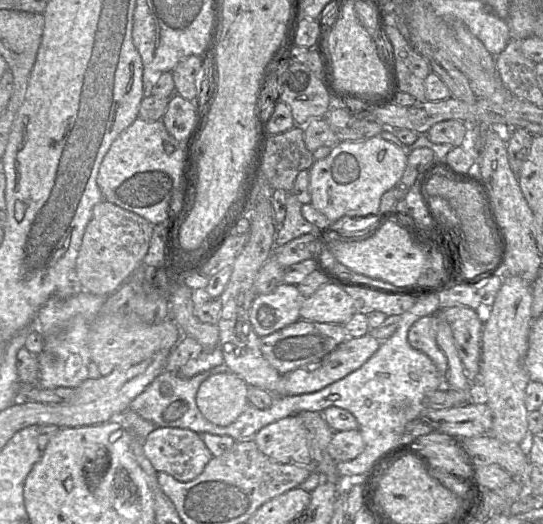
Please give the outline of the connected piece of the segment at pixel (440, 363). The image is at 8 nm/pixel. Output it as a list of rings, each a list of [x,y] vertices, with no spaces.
[[[435,315],[423,316],[410,327],[407,339],[414,349],[426,354],[437,369],[445,375],[448,363],[445,354],[436,342],[436,325]]]

